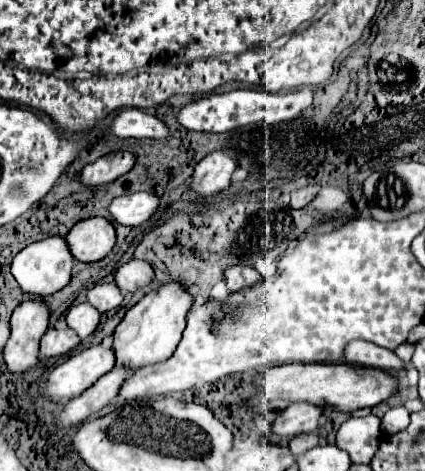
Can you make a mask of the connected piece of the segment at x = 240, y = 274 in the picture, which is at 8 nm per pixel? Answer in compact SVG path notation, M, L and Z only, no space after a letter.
M237 266L237 268L227 268L225 270L225 280L227 280L229 292L241 292L243 288L257 286L261 282L261 274L255 268Z

